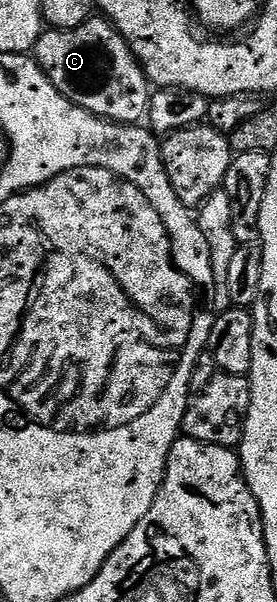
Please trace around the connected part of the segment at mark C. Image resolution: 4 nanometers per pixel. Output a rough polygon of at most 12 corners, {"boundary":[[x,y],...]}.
{"boundary":[[107,18],[43,29],[32,57],[72,104],[147,117],[151,84]]}

